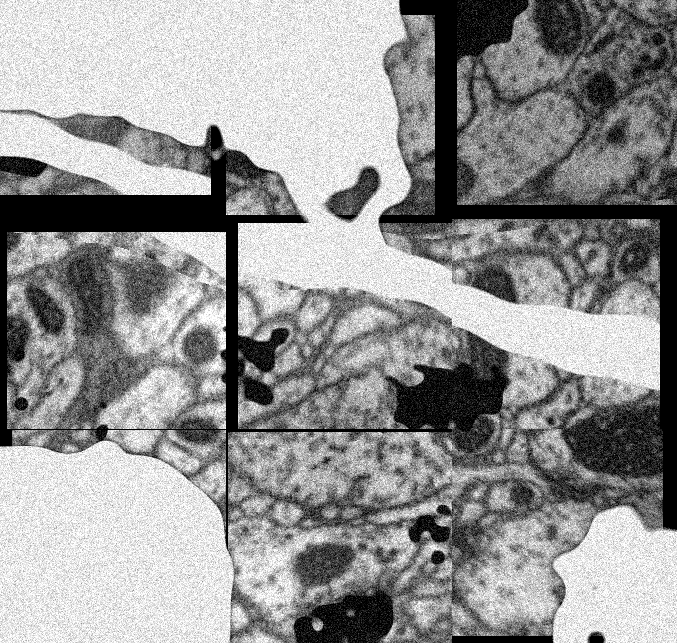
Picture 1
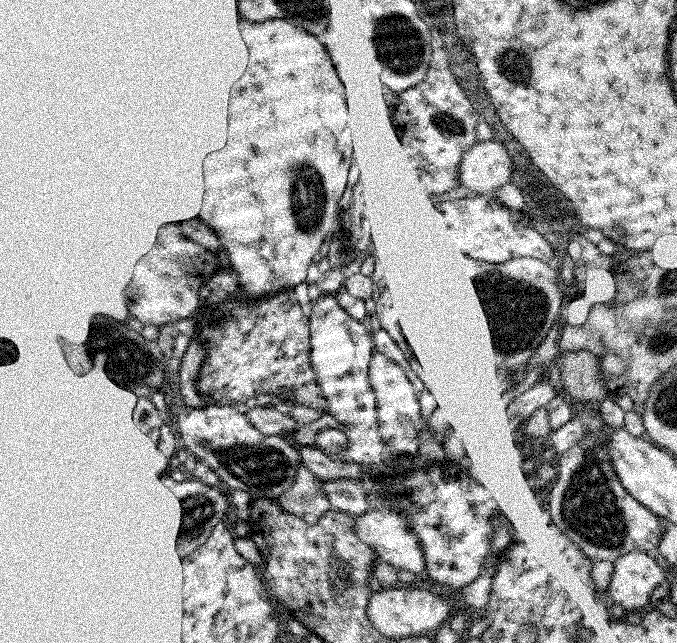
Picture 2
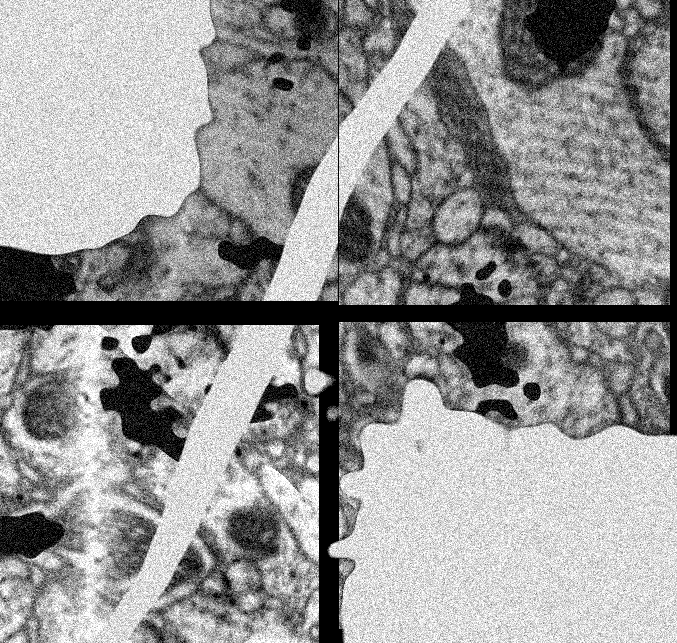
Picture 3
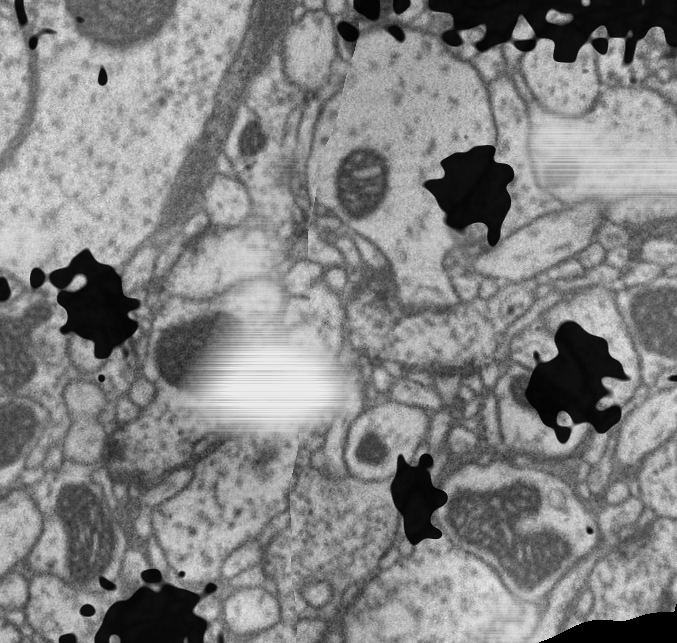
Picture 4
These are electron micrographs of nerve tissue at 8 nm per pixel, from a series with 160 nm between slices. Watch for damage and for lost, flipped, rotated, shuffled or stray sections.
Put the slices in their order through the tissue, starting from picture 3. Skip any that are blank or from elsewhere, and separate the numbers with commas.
3, 4, 2, 1

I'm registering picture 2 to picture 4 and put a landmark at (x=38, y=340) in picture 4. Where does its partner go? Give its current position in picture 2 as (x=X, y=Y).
(x=657, y=310)

